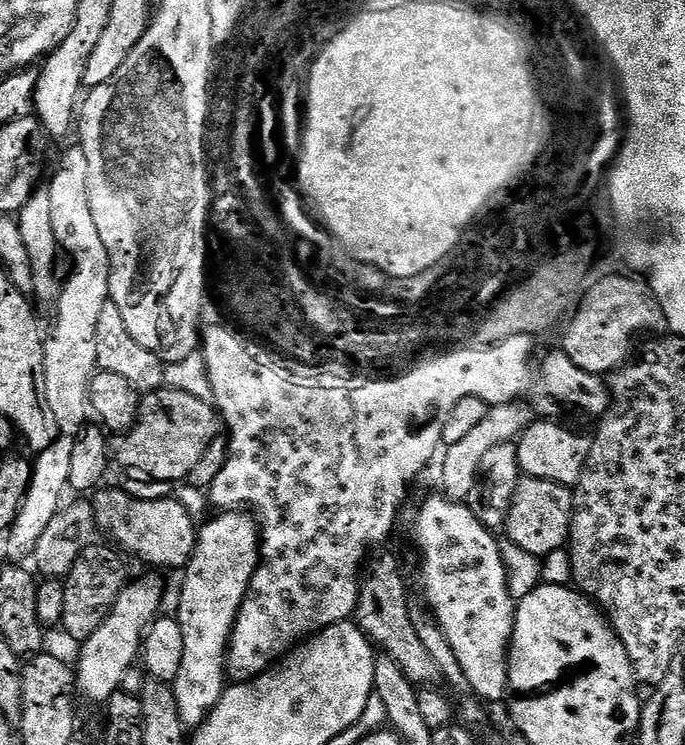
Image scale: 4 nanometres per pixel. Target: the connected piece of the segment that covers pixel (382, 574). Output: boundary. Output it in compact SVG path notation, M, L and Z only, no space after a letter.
M380 556L374 560L371 561L370 571L362 584L354 623L381 653L394 658L394 662L402 666L402 674L406 674L406 678L410 678L413 684L435 685L435 680L439 681L442 675L438 662L434 662L430 650L426 650L426 642L422 642L419 637L417 622L412 621L412 608L408 605L408 584L400 573L400 564L392 556Z

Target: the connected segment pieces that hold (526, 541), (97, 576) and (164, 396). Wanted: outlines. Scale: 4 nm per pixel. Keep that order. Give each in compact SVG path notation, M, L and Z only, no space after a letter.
M524 476L514 490L514 498L508 511L507 539L512 540L514 546L522 546L526 554L545 558L552 551L563 549L569 543L572 535L573 511L574 492L569 485Z
M103 542L91 544L78 558L72 573L66 578L66 614L62 632L65 632L70 639L76 640L75 642L88 640L90 634L94 634L94 630L102 626L126 583L124 564L120 561L121 553L115 547L112 548L107 548Z
M167 386L159 392L149 392L141 399L140 413L136 415L136 425L127 433L124 449L120 452L120 464L124 467L124 476L131 485L132 495L140 500L159 500L169 495L164 484L176 484L187 481L190 470L206 454L210 442L218 435L218 413L209 401L194 398L194 394L186 394L182 390L174 390Z

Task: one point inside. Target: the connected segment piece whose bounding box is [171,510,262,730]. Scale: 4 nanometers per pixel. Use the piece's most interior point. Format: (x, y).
(220, 572)

